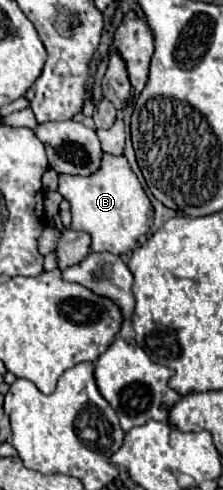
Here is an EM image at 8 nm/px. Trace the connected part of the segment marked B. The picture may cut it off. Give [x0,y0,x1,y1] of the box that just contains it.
[58,153,152,255]

